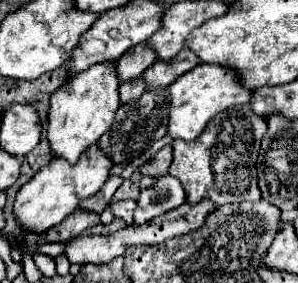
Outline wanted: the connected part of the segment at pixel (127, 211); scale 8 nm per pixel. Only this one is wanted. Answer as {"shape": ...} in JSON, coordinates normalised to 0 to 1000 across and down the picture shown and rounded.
{"shape":[[[406,707],[372,721],[372,749],[386,756],[386,770],[406,770],[419,792],[446,792],[446,735],[460,728],[453,707]]]}

